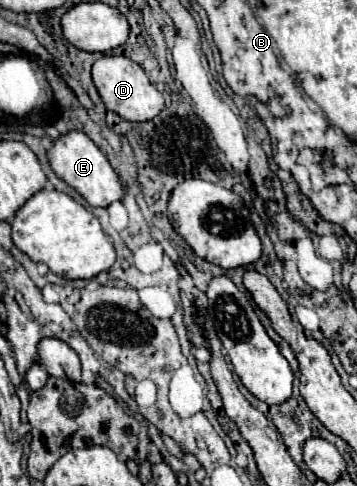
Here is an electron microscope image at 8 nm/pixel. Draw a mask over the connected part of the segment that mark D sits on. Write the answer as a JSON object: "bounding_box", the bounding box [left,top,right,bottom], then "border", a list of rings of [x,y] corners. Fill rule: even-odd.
{"bounding_box":[92,56,164,122],"border":[[[104,56],[92,66],[92,80],[108,110],[130,122],[146,122],[160,114],[164,108],[162,94],[150,84],[144,70],[126,56]]]}

